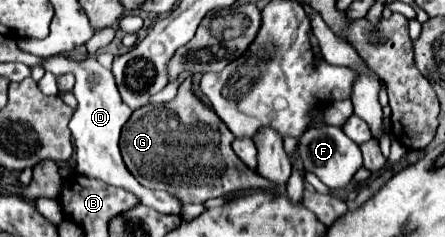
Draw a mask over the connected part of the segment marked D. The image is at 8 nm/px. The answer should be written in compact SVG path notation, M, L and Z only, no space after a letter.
M65 55L48 57L41 59L41 67L45 71L51 71L53 75L61 75L61 73L73 73L77 83L75 83L75 97L79 101L79 107L73 113L73 119L69 123L69 129L73 133L73 141L75 141L75 171L81 177L93 177L99 181L105 181L113 187L121 187L121 189L129 189L131 193L137 193L137 197L141 197L141 203L145 203L147 207L153 207L157 211L165 211L165 213L179 213L181 211L181 201L177 201L173 195L169 197L169 193L165 191L149 191L143 185L139 185L135 181L133 175L129 175L129 169L125 169L121 151L119 151L119 133L121 127L125 125L125 121L131 115L131 109L121 101L121 95L117 91L113 73L109 69L105 69L103 65L97 63L95 57L87 57L83 61L73 61Z

